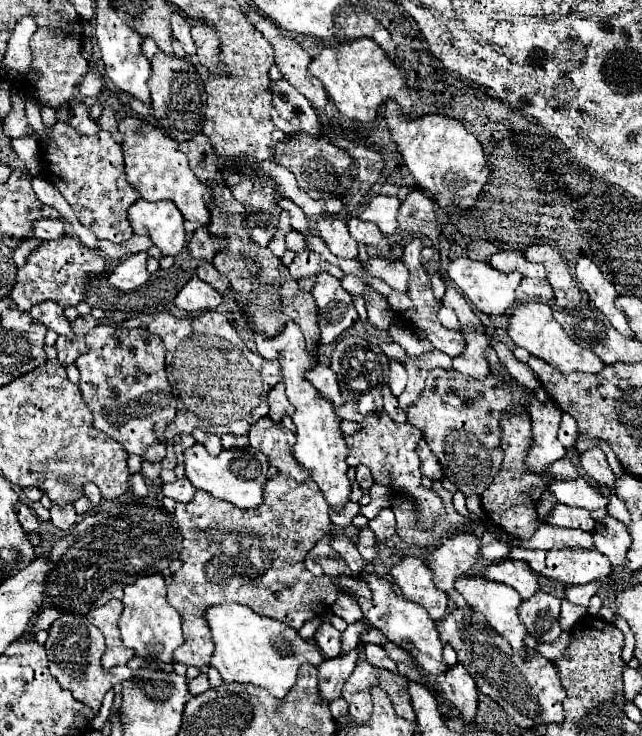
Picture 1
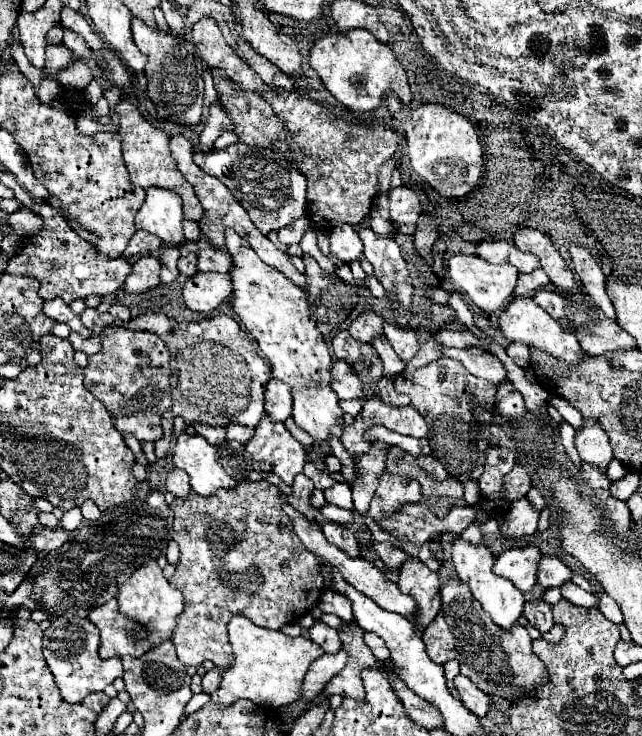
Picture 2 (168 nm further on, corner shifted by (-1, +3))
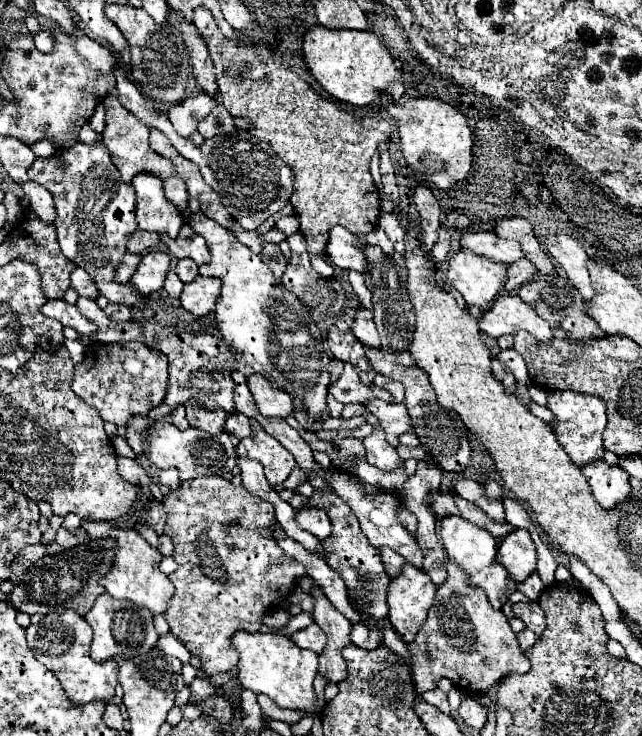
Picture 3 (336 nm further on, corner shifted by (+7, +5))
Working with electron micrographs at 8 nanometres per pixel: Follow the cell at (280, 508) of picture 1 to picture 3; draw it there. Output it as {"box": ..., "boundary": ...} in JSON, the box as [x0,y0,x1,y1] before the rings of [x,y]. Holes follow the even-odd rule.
{"box":[163,477,307,675],"boundary":[[[199,477],[195,481],[183,481],[179,489],[171,491],[163,499],[167,513],[165,535],[173,539],[175,551],[173,559],[177,561],[175,573],[169,575],[169,581],[175,585],[173,601],[165,611],[165,619],[175,635],[193,657],[201,659],[201,667],[207,675],[229,673],[237,665],[237,653],[231,647],[231,633],[237,629],[259,631],[261,619],[275,611],[299,585],[299,579],[307,575],[305,567],[285,555],[277,545],[273,535],[273,525],[277,523],[271,503],[249,493],[243,485],[233,485],[223,477]]]}

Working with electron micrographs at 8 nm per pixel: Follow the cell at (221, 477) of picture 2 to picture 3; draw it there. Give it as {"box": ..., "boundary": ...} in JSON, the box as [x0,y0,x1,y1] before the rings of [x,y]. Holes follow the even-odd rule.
{"box":[145,421,237,481],"boundary":[[[157,421],[151,429],[147,429],[145,453],[149,461],[159,469],[171,469],[171,467],[177,469],[183,481],[197,477],[211,477],[211,475],[223,477],[237,467],[237,453],[231,435],[227,435],[225,431],[211,435],[195,427],[189,427],[187,431],[179,431],[171,421]]]}

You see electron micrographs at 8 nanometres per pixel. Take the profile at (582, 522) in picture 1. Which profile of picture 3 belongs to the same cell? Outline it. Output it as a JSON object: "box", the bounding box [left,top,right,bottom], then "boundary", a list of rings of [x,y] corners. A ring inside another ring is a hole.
{"box":[497,529,537,583],"boundary":[[[515,529],[503,539],[497,551],[497,563],[507,569],[509,577],[517,583],[525,581],[537,565],[535,545],[527,529]]]}

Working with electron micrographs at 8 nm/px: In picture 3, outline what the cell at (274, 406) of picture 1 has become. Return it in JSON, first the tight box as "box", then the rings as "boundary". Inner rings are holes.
{"box":[247,373,293,417],"boundary":[[[253,373],[247,379],[247,385],[255,397],[255,403],[259,407],[259,413],[263,417],[289,417],[293,413],[293,405],[291,405],[291,397],[287,393],[283,393],[281,389],[275,389],[275,385],[271,385],[271,381],[267,381],[267,377]]]}

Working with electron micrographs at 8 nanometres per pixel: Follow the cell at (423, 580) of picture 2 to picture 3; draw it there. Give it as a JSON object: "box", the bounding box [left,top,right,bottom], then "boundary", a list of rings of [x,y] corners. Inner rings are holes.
{"box":[387,563,433,643],"boundary":[[[405,563],[401,573],[391,579],[387,593],[387,603],[391,607],[391,625],[407,643],[415,639],[415,633],[427,619],[433,597],[433,581],[423,569],[417,569],[411,563]]]}

